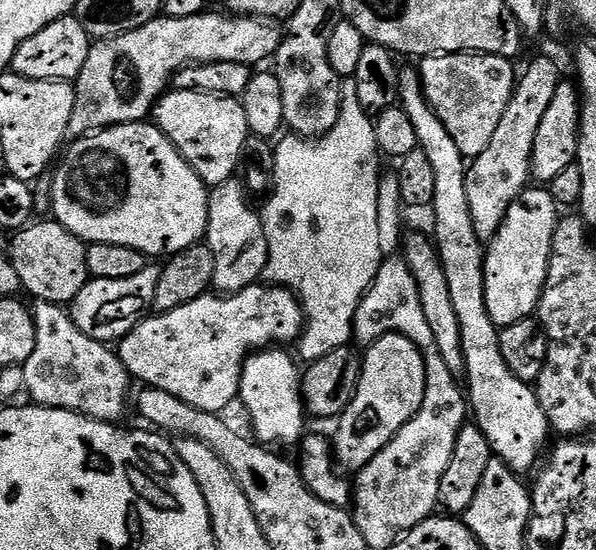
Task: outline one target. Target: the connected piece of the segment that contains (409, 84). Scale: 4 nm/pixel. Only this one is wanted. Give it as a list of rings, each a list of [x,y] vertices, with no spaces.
[[[404,67],[400,71],[398,103],[405,110],[405,114],[409,114],[409,122],[413,122],[413,130],[417,130],[418,148],[428,156],[429,162],[433,165],[433,202],[429,209],[430,215],[435,215],[433,239],[435,247],[439,249],[445,278],[449,282],[449,298],[453,298],[453,310],[457,310],[457,322],[461,325],[461,346],[465,350],[465,370],[467,371],[465,395],[469,401],[470,411],[473,413],[473,423],[479,427],[481,434],[485,434],[485,438],[489,438],[489,446],[494,459],[505,462],[517,474],[524,474],[523,472],[529,471],[535,463],[536,465],[540,463],[548,447],[547,439],[552,439],[553,433],[550,422],[545,418],[545,410],[541,410],[541,402],[537,398],[534,387],[521,382],[521,378],[517,378],[513,370],[505,366],[505,358],[501,358],[499,329],[489,318],[489,310],[485,306],[485,278],[483,277],[485,244],[480,240],[473,226],[473,214],[469,214],[468,165],[465,163],[461,150],[457,150],[457,142],[449,138],[449,130],[441,126],[441,118],[437,118],[437,114],[429,106],[423,93],[423,79],[414,67]]]

